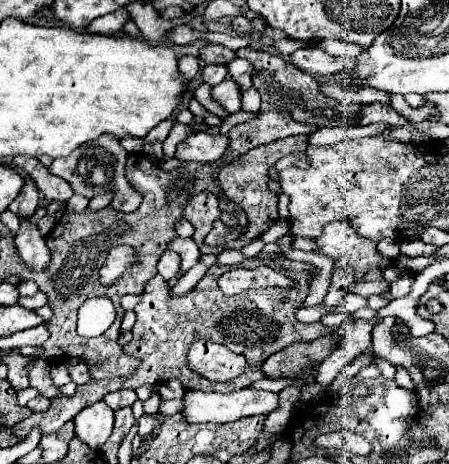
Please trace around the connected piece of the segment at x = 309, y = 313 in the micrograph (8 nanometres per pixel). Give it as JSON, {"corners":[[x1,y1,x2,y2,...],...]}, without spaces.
{"corners":[[317,304,317,306,313,306,313,308,301,308,301,310,297,310,297,318,301,320,301,322,317,322,317,320,321,320,327,312,331,312,331,310,335,310,337,306,327,306,327,304]]}

